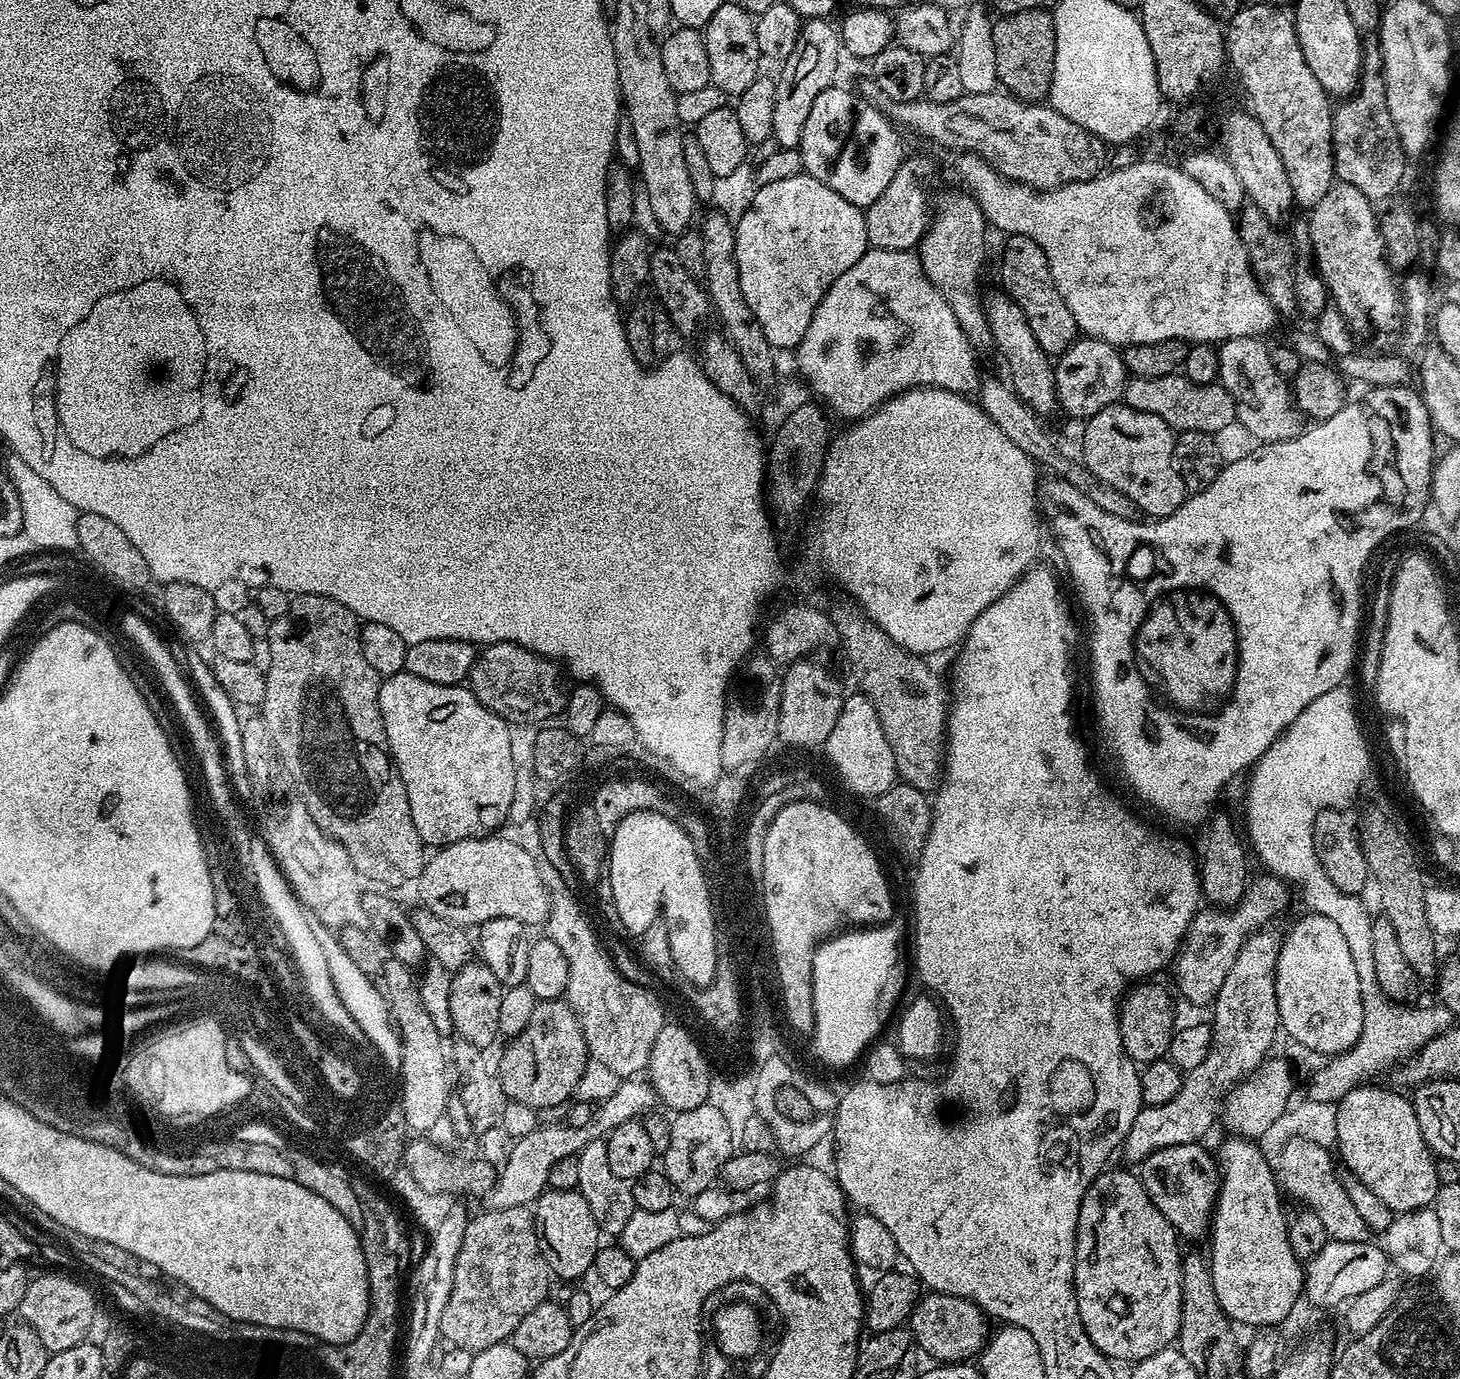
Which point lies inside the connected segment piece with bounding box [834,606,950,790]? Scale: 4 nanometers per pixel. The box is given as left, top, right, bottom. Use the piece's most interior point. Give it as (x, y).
(912, 705)

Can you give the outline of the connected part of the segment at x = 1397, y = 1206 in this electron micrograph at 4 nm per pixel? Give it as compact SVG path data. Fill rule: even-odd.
M1365 1082L1352 1088L1335 1105L1337 1134L1334 1144L1336 1148L1340 1147L1339 1159L1342 1164L1344 1159L1347 1171L1357 1176L1367 1188L1374 1190L1374 1194L1378 1194L1378 1198L1382 1198L1382 1202L1386 1202L1394 1214L1427 1208L1435 1201L1442 1177L1436 1173L1434 1153L1418 1126L1415 1103L1400 1092L1391 1092L1388 1088L1379 1088L1372 1083L1376 1082Z

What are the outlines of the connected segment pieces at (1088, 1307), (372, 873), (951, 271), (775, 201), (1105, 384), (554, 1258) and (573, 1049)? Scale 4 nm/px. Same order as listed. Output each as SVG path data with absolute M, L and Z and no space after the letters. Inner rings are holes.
M1105 1170L1086 1190L1076 1227L1076 1301L1090 1342L1109 1361L1150 1358L1179 1337L1179 1242L1176 1229L1154 1206L1139 1175Z
M297 595L286 614L268 626L271 665L266 671L268 681L262 719L270 730L275 755L283 771L285 768L296 783L295 795L306 806L310 818L350 854L350 862L354 862L365 881L404 884L419 877L426 863L426 845L418 834L418 826L414 826L406 786L396 773L388 750L378 706L382 678L362 654L360 626L357 616L346 610L342 602L334 602L334 598Z
M967 191L948 192L940 201L935 201L934 211L930 216L928 231L918 245L920 266L929 282L942 294L946 306L954 310L958 326L972 343L973 349L991 349L993 340L990 322L984 313L982 296L976 293L976 279L980 276L980 267L984 264L984 228L986 221L976 199Z
M801 174L794 178L785 178L782 182L770 182L770 186L757 187L756 193L754 194L754 202L750 202L746 214L742 214L740 219L735 221L734 231L736 233L738 282L741 283L742 298L746 300L746 305L749 306L758 320L758 325L761 326L762 333L765 334L769 343L776 350L781 350L781 348L795 350L799 348L802 338L810 326L810 318L814 318L814 310L822 302L826 290L830 290L832 283L842 274L846 274L846 270L850 270L850 266L854 266L854 262L858 262L858 258L862 258L862 254L868 251L870 247L868 235L866 234L864 212L861 209L855 208L850 202L846 202L846 198L842 198L842 194L830 190L830 186L818 182L818 178L807 174Z
M1077 339L1075 344L1059 356L1054 367L1059 407L1062 412L1064 408L1065 417L1083 422L1087 421L1088 417L1098 414L1098 410L1121 403L1124 385L1130 379L1121 349L1104 340Z
M557 1188L545 1190L534 1202L534 1215L536 1218L536 1232L540 1235L540 1249L548 1263L549 1273L553 1277L560 1277L571 1282L578 1281L579 1276L584 1276L593 1271L596 1252L602 1245L602 1233L598 1222L594 1222L594 1214L590 1214L590 1205L578 1190L567 1192Z
M563 999L558 1000L541 1000L537 1003L536 1008L533 1011L533 1016L529 1020L529 1024L525 1026L525 1029L516 1036L511 1037L507 1041L508 1045L504 1048L504 1053L500 1056L500 1072L498 1068L498 1081L500 1084L500 1090L504 1093L505 1097L509 1101L516 1101L518 1103L524 1103L526 1106L535 1110L542 1110L542 1108L556 1108L568 1095L572 1096L576 1091L576 1087L579 1085L579 1080L584 1074L584 1068L587 1067L590 1061L588 1055L588 1047L586 1046L586 1038L582 1034L580 1029L580 1023L578 1022L575 1014L572 1013L572 1008Z

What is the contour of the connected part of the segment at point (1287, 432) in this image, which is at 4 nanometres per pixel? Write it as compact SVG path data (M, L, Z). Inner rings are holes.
M1254 336L1230 338L1219 345L1219 384L1234 398L1236 419L1239 427L1244 427L1252 436L1264 440L1265 445L1280 444L1283 440L1293 440L1302 431L1302 417L1292 399L1289 381L1272 365L1269 345Z

